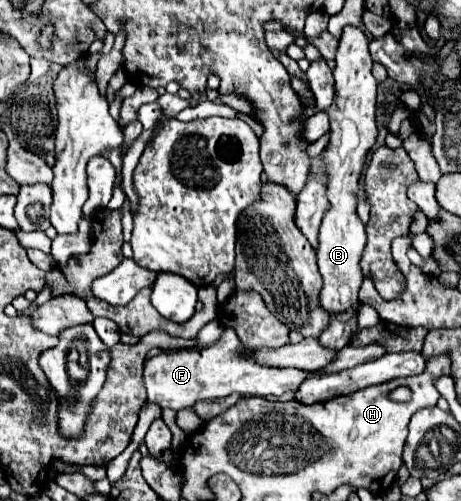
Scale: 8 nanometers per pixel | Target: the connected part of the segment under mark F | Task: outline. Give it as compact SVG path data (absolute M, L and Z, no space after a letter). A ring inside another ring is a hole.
M226 328L222 338L210 346L200 350L178 350L178 352L162 352L144 362L144 388L148 394L148 402L158 404L160 408L182 410L194 406L198 400L206 398L224 398L234 392L242 396L282 396L288 390L298 390L306 372L294 368L266 368L256 364L252 358L240 356L242 344L234 332L234 328Z

